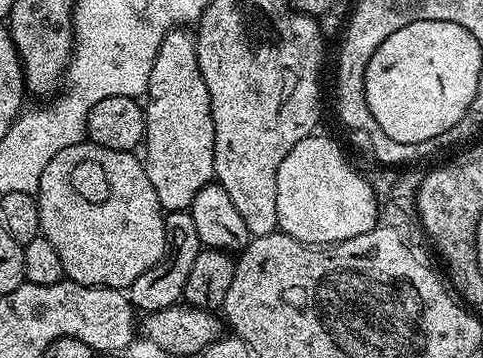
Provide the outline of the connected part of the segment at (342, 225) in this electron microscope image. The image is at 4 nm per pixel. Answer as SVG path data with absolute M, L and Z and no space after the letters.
M328 133L307 135L278 165L278 227L303 243L337 243L358 237L372 227L372 197L368 187L348 171Z

